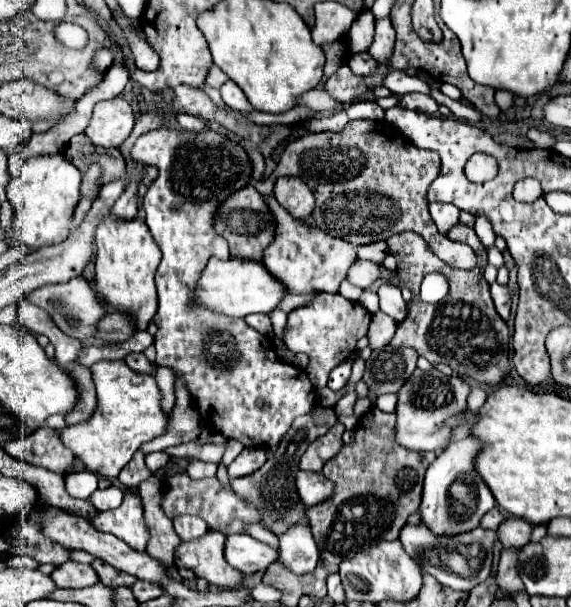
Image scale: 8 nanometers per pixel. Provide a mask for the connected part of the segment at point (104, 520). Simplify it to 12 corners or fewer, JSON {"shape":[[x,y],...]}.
{"shape":[[126,493],[118,509],[102,511],[94,527],[146,551],[144,503]]}

